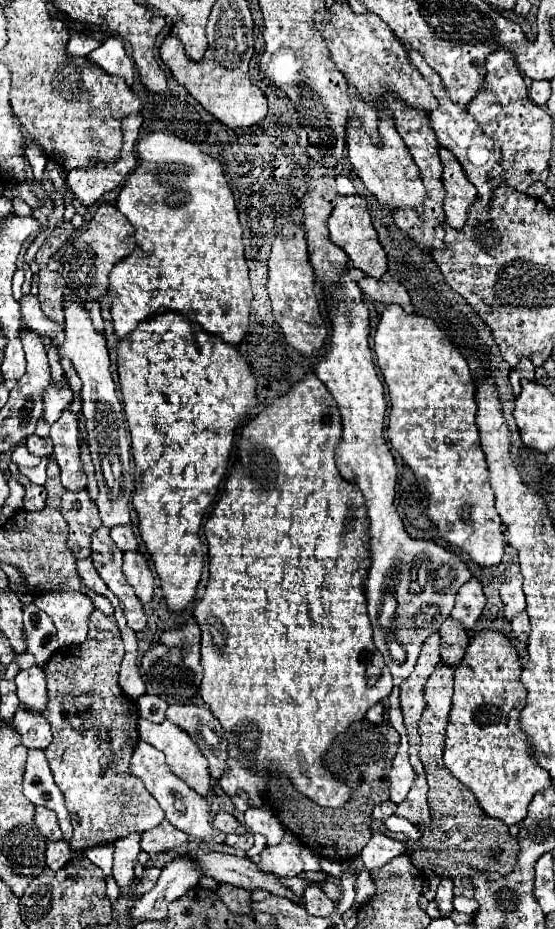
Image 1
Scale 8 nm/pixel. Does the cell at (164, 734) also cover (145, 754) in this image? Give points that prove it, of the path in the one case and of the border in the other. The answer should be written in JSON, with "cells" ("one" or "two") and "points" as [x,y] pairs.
{"cells":"two","points":[[140,740],[150,743],[159,751],[162,751],[165,754],[167,765],[169,765],[171,771],[191,787],[193,791],[196,791],[205,798]]}

